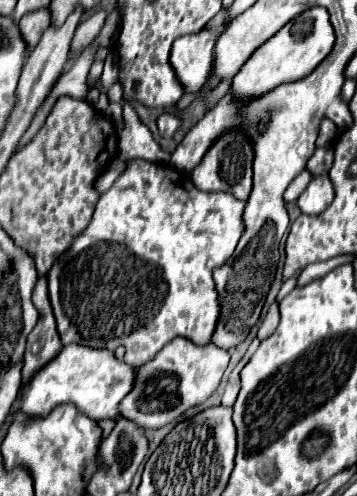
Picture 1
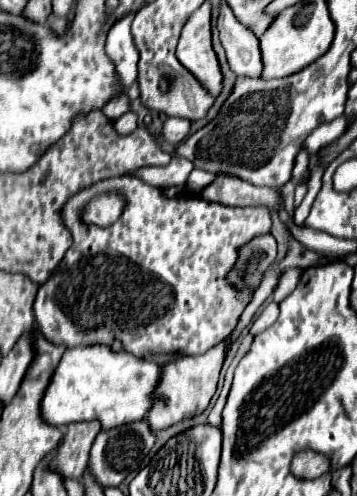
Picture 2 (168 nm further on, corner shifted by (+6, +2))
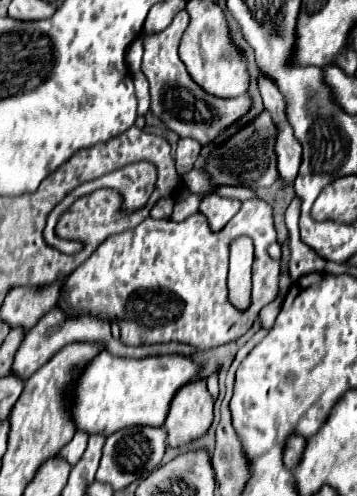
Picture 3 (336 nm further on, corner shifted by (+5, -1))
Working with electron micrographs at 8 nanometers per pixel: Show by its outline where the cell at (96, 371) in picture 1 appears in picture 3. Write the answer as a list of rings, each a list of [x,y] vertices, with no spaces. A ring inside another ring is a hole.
[[[101,351],[81,373],[75,389],[73,389],[73,419],[79,431],[85,433],[103,433],[105,437],[131,425],[149,425],[149,427],[163,427],[165,417],[169,413],[169,403],[175,393],[195,381],[199,377],[199,363],[191,361],[185,355],[171,353],[171,355],[147,355],[141,359],[125,359],[113,357],[109,351]]]

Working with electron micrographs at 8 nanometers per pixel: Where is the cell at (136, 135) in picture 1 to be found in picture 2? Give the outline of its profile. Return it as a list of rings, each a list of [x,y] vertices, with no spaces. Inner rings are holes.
[[[136,12],[124,14],[120,22],[112,26],[106,38],[106,56],[112,60],[116,68],[116,78],[120,84],[120,92],[128,92],[130,86],[134,84],[137,77],[137,63],[139,54],[134,46],[133,36],[131,34],[131,24]]]

